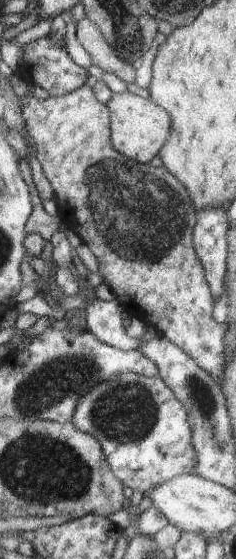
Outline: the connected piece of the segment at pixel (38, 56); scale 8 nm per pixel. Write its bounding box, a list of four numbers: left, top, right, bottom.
[18,35,86,96]

